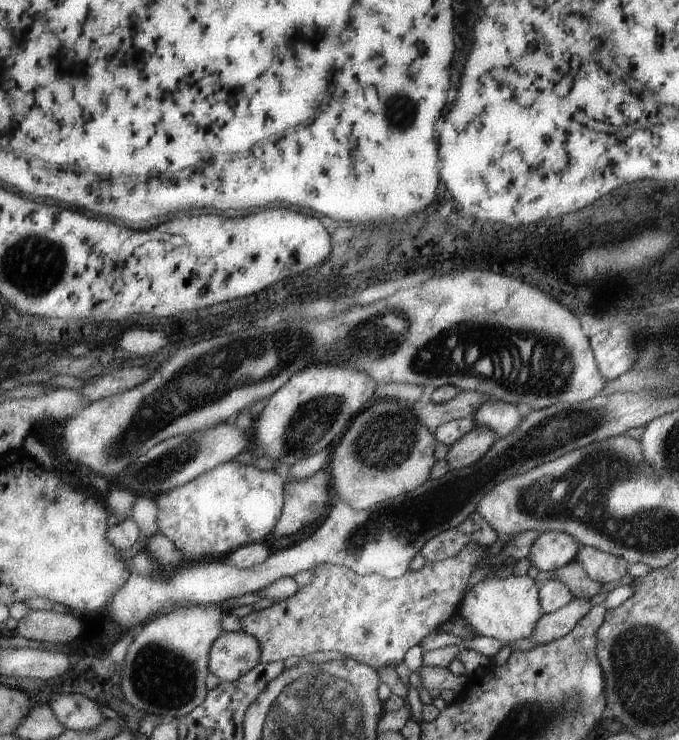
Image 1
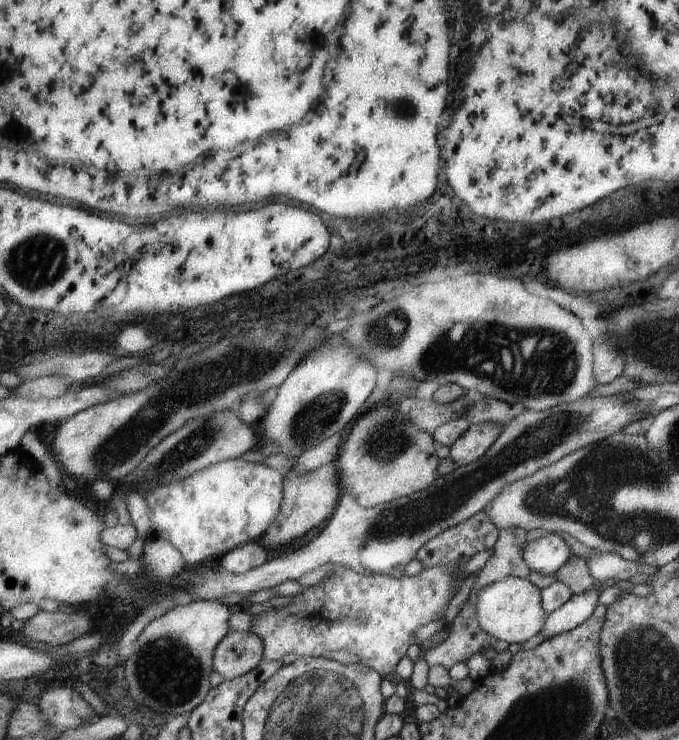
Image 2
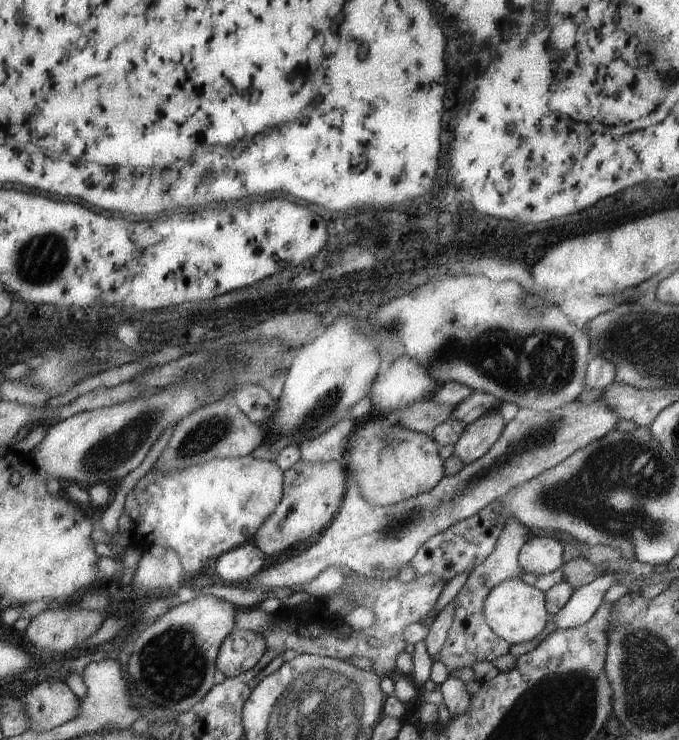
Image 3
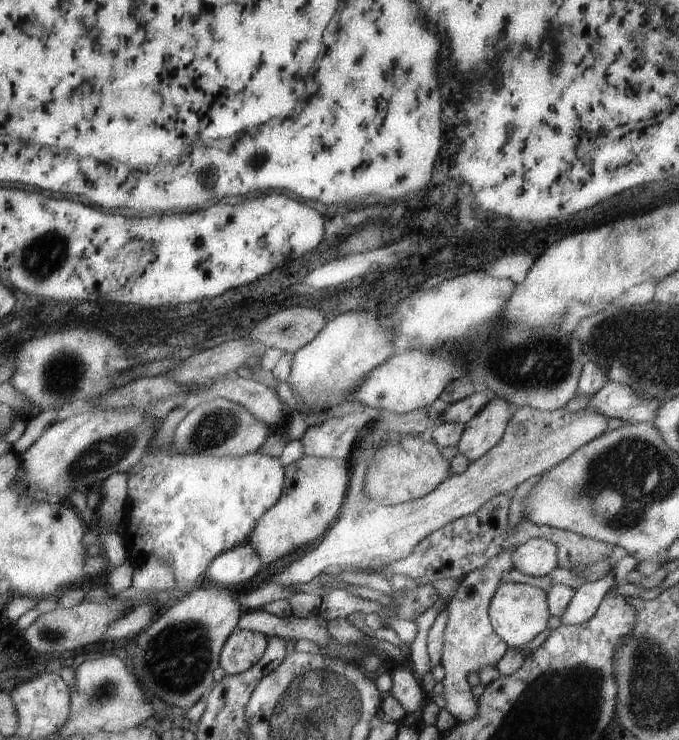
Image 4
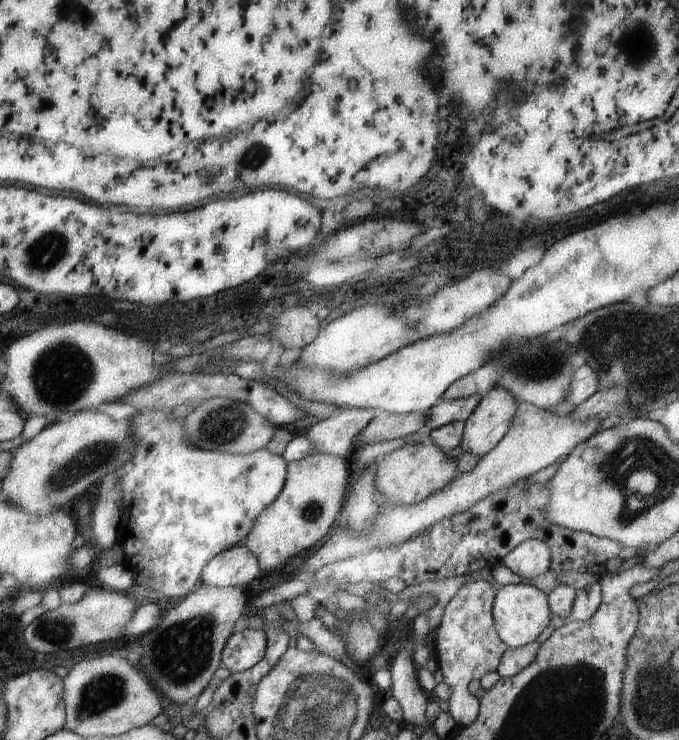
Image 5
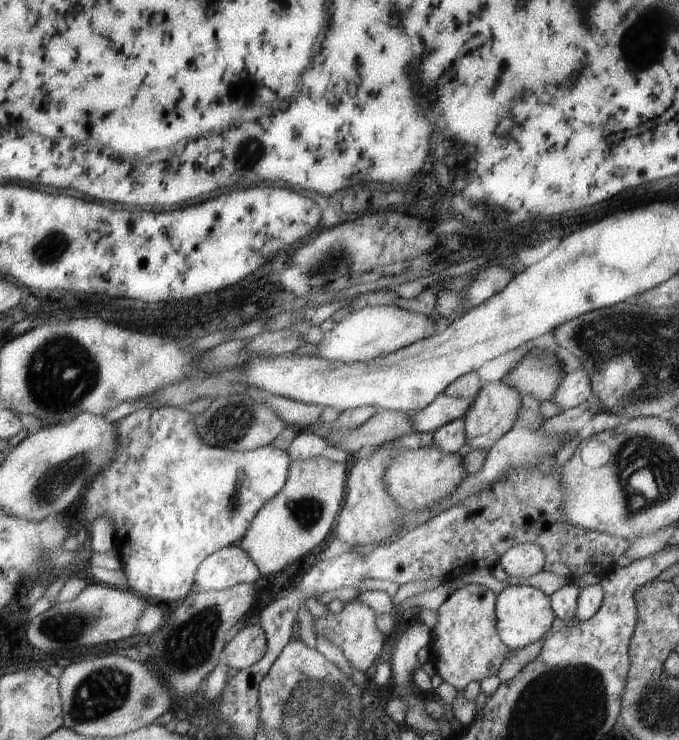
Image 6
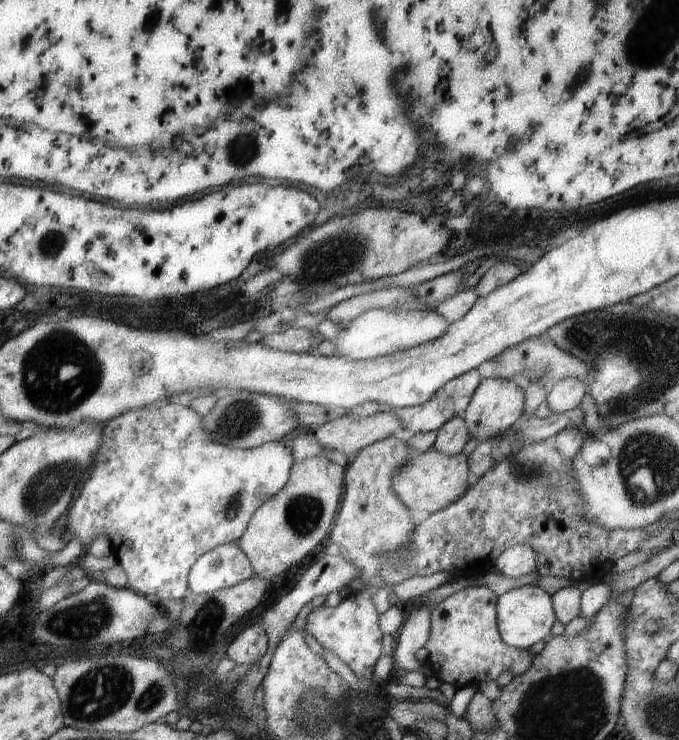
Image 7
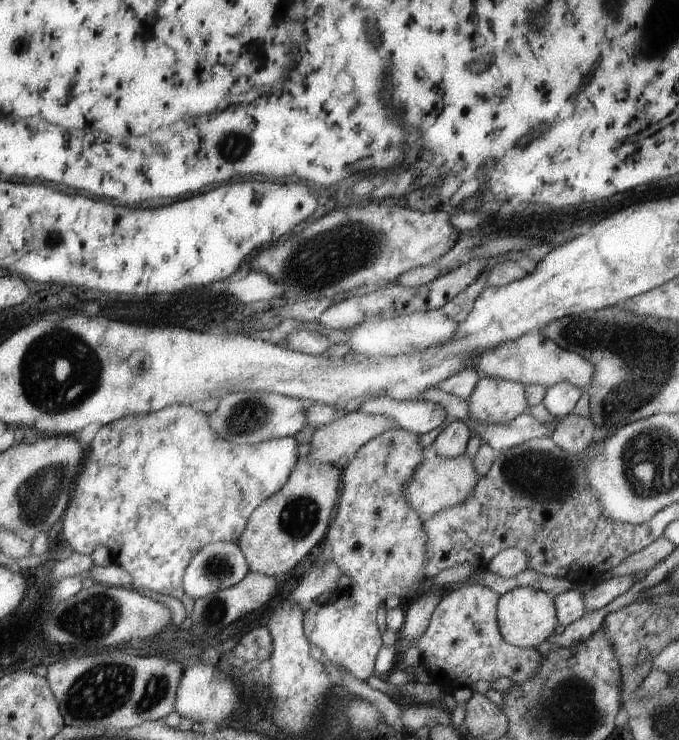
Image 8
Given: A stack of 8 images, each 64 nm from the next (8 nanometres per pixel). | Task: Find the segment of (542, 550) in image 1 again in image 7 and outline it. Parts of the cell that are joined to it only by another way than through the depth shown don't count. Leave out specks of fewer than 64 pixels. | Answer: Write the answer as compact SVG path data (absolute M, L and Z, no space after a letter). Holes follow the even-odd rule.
M515 545L506 548L497 556L492 569L506 577L517 578L536 570L536 554L532 548L525 545Z

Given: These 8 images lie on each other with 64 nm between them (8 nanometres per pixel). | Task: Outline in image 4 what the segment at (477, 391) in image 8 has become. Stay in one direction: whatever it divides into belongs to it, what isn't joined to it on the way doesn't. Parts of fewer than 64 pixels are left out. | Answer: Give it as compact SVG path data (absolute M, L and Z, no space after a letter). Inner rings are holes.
M495 394L490 396L488 403L464 424L465 428L456 444L458 452L470 462L483 456L501 440L511 415L508 400Z

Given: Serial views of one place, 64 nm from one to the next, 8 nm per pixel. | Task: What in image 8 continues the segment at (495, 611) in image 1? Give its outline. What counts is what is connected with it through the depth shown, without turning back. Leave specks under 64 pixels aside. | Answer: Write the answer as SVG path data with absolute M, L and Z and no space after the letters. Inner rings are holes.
M517 587L498 595L496 621L501 638L519 649L535 649L549 638L557 626L554 598L531 587Z

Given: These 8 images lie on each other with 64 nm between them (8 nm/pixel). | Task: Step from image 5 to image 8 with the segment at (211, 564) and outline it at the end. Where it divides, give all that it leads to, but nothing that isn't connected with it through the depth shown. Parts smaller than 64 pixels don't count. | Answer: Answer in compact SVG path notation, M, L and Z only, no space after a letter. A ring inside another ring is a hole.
M215 541L193 553L182 572L181 588L185 595L198 599L236 585L247 573L245 557L236 541Z

